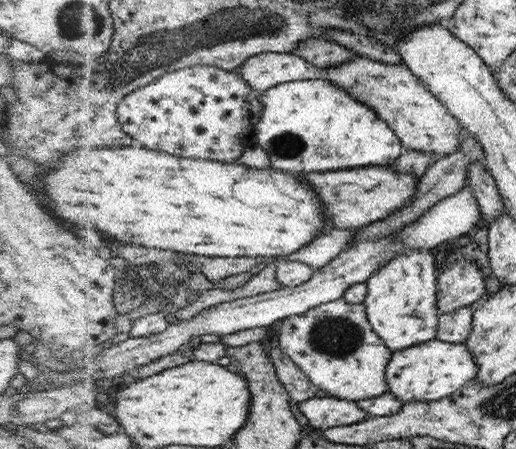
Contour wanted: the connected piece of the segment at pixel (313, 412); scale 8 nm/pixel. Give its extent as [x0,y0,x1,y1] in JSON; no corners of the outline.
[299,397,369,432]

